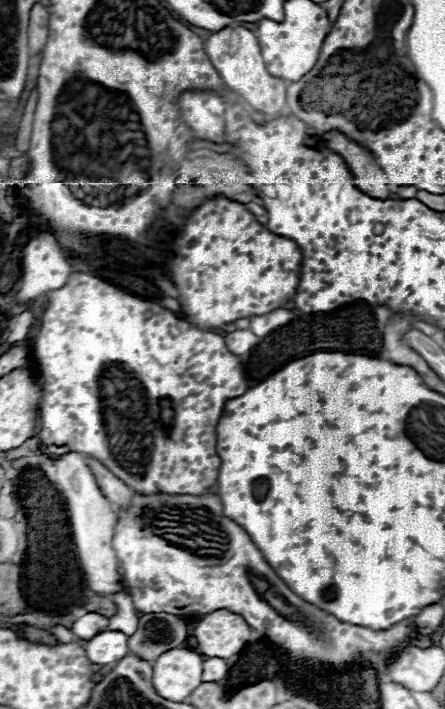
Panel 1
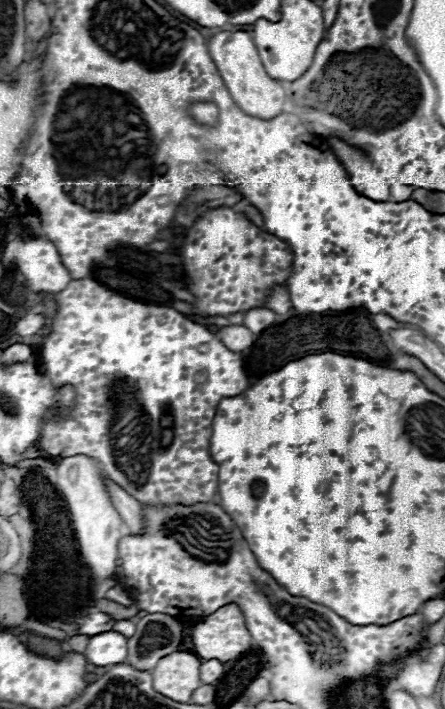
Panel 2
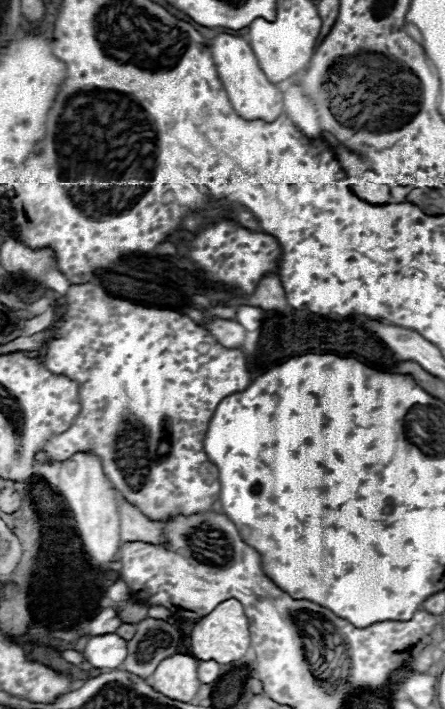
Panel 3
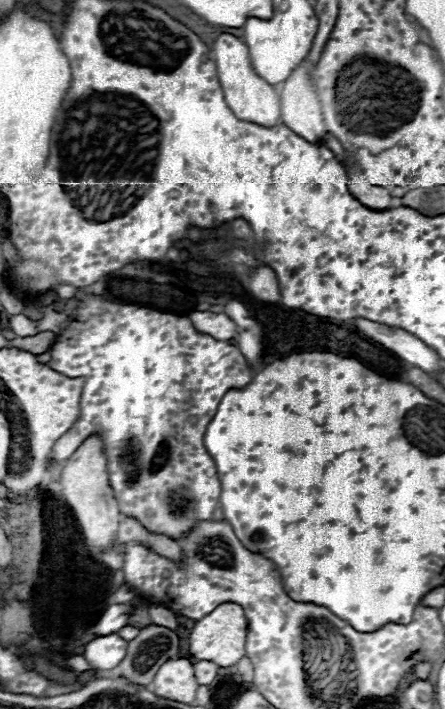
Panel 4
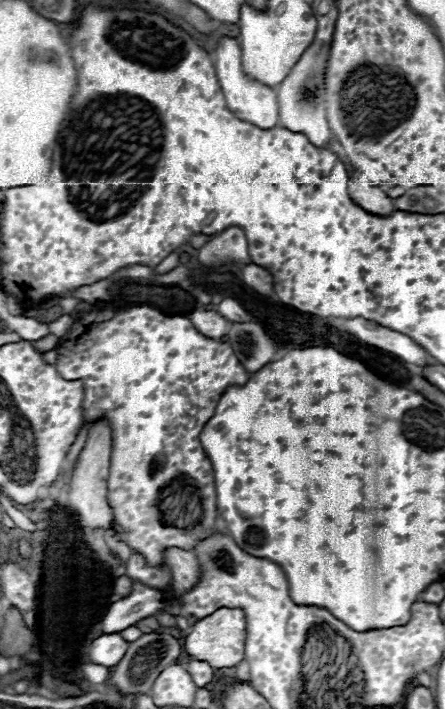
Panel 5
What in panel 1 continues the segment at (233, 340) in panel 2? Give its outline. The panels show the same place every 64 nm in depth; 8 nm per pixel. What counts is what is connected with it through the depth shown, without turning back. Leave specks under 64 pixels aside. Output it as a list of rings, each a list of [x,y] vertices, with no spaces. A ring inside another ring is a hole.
[[[236,330],[236,332],[230,332],[224,340],[226,340],[230,352],[234,352],[234,354],[238,354],[238,356],[250,352],[250,350],[260,342],[260,338],[256,338],[256,334],[252,334],[250,330]]]

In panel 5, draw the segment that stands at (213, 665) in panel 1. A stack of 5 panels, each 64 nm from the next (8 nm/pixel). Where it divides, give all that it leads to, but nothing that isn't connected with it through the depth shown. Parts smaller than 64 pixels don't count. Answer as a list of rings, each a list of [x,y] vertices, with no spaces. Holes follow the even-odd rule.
[[[202,660],[188,662],[188,672],[190,672],[194,684],[200,686],[200,688],[206,686],[206,684],[210,684],[212,678],[214,678],[214,668],[208,662],[202,662]]]

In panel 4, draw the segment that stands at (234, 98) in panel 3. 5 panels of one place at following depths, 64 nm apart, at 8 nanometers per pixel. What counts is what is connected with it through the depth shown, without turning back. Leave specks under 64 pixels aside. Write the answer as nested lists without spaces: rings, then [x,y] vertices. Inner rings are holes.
[[[220,34],[212,46],[212,56],[216,62],[218,80],[224,90],[226,102],[240,120],[254,122],[260,126],[274,126],[276,122],[282,122],[280,94],[276,92],[276,88],[272,84],[264,82],[264,78],[260,78],[256,74],[256,70],[252,68],[252,62],[250,62],[248,46],[240,38],[236,38],[232,34]]]

